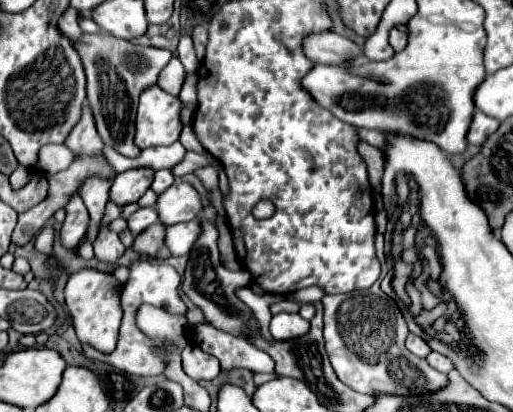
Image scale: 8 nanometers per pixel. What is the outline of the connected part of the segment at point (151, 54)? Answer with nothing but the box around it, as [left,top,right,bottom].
[73,34,171,158]

